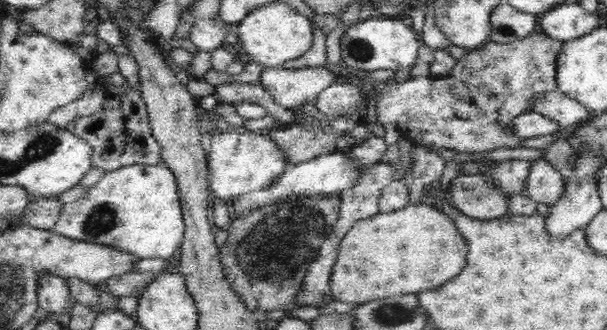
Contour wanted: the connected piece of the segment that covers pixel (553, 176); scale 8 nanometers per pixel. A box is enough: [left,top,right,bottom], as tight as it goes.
[528,158,566,204]

